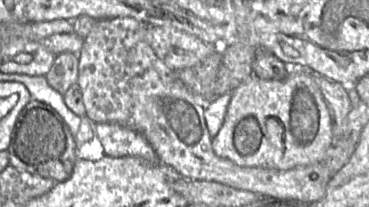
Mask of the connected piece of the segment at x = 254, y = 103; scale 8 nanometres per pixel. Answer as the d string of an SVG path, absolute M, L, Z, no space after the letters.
M292 68L284 80L265 80L255 75L231 93L225 119L212 148L218 157L242 167L289 170L323 163L333 145L329 108L314 73Z

